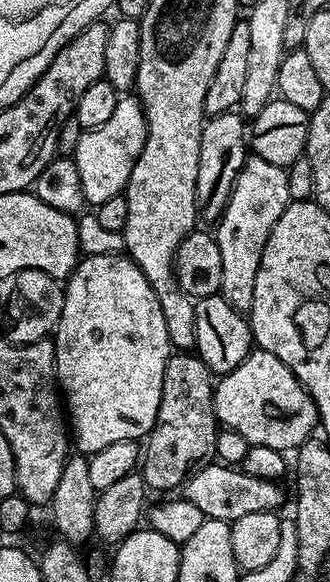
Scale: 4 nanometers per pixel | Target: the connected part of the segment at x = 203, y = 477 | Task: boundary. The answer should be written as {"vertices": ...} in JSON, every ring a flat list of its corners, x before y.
{"vertices":[[219,462,205,464,199,468,182,486,183,499,194,502,198,510,209,520,234,521,245,514,259,512,276,512,284,496,280,493,281,485,274,480,260,480,256,476,246,474,236,466]]}

